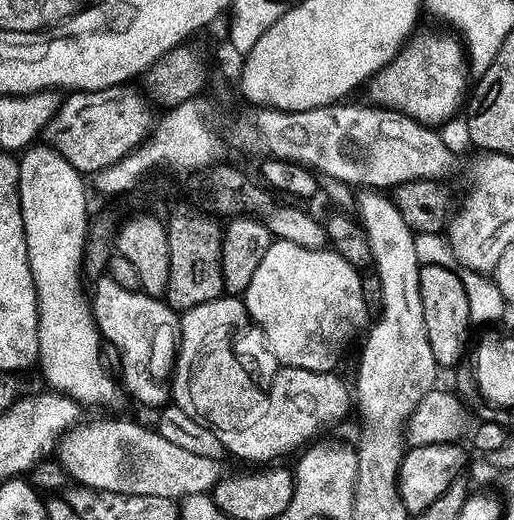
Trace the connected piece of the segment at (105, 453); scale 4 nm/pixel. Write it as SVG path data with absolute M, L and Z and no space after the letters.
M86 421L73 425L58 446L60 465L73 482L102 492L183 499L194 493L208 493L222 477L220 461L177 447L162 439L155 428L147 429L136 421Z

